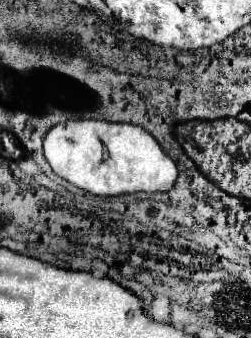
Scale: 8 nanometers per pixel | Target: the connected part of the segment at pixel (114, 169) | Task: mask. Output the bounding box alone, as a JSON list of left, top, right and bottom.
[43,120,179,196]

